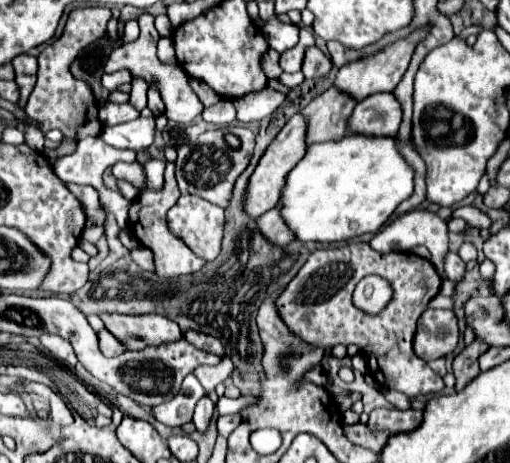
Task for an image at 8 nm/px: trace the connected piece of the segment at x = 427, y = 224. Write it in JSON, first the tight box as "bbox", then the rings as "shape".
{"bbox":[370,208,448,281],"shape":[[[416,208],[416,210],[410,210],[402,216],[398,216],[396,220],[392,220],[390,224],[386,224],[370,242],[370,246],[374,246],[374,250],[378,252],[394,252],[396,248],[402,250],[402,252],[408,252],[410,248],[416,248],[416,246],[426,246],[430,252],[432,252],[432,264],[436,267],[436,271],[441,276],[442,281],[446,280],[444,271],[444,256],[448,252],[448,226],[446,222],[430,212],[430,210],[424,210],[424,208]]]}

